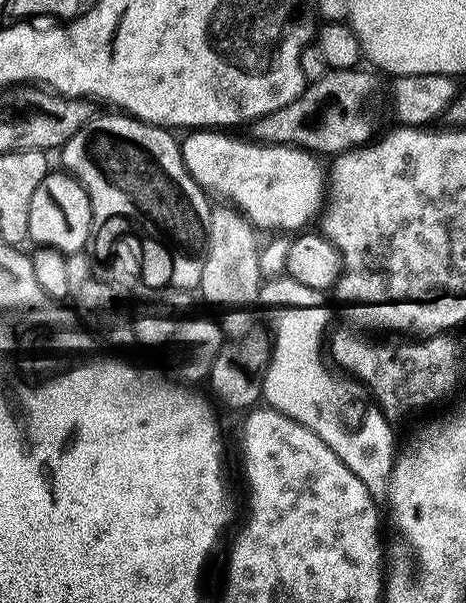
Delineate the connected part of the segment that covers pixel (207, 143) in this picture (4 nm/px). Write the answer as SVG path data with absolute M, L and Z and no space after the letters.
M194 129L189 132L190 135L187 139L183 138L181 140L182 144L182 156L184 157L184 165L188 169L188 173L192 173L194 180L201 185L203 191L209 193L211 196L217 197L219 195L219 200L227 201L232 204L238 211L245 216L246 220L251 223L254 228L257 228L259 232L264 233L264 231L278 231L274 233L288 233L284 231L294 231L293 233L302 233L307 230L306 227L310 222L317 220L320 215L320 210L324 205L324 198L328 193L328 171L324 166L322 168L323 160L319 156L302 150L300 147L269 147L267 143L259 143L257 141L251 141L249 138L237 139L237 134L234 133L223 133L218 129Z

